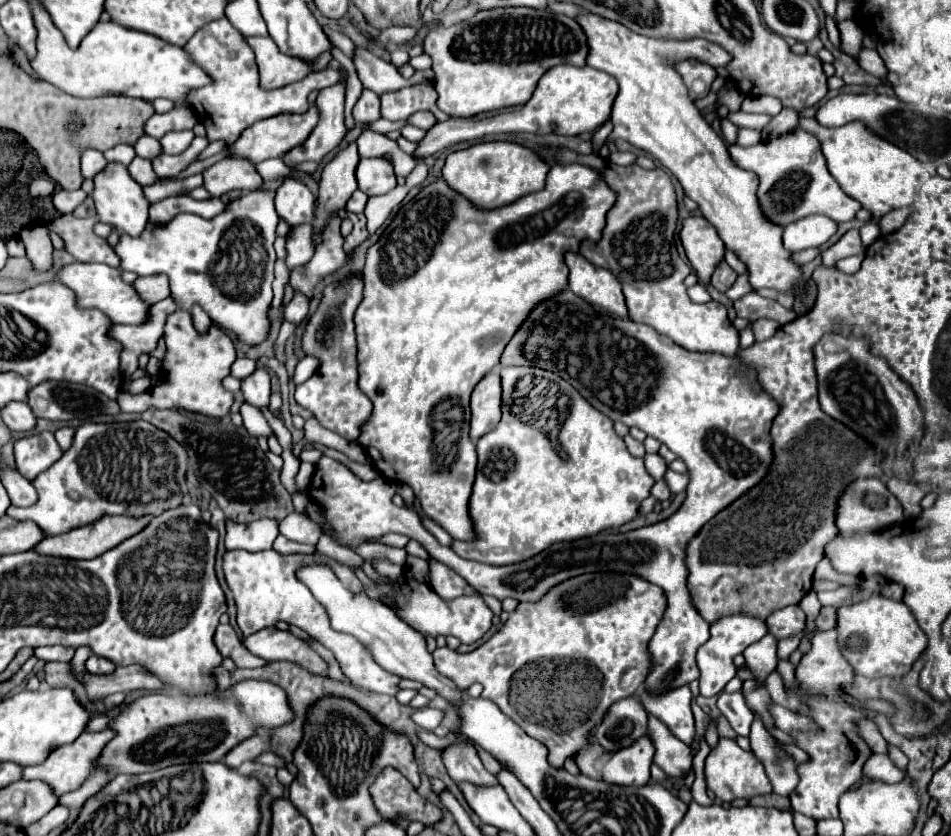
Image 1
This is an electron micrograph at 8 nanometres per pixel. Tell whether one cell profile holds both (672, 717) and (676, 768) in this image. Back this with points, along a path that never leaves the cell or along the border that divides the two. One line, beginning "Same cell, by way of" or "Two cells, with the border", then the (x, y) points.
Two cells, with the border (649, 715), (655, 716), (660, 722), (663, 722), (666, 728), (678, 740), (690, 745)

